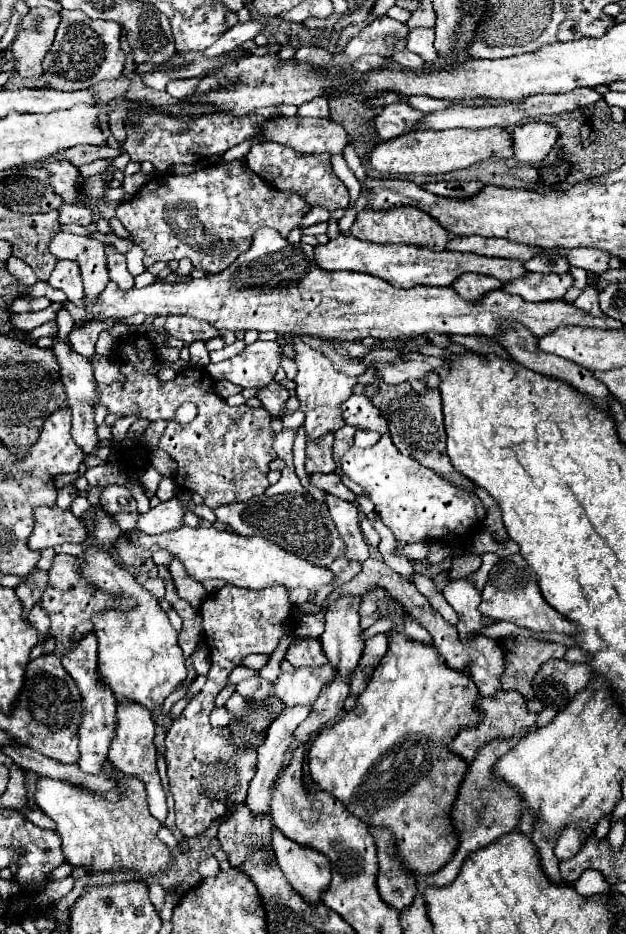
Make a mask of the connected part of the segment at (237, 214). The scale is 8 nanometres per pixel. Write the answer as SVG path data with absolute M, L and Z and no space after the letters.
M232 161L226 165L212 165L202 171L194 171L190 175L158 173L130 201L122 201L116 207L116 219L120 219L120 223L134 235L134 243L144 249L144 267L150 267L156 261L180 261L188 257L196 269L218 273L234 263L236 257L250 247L256 229L272 227L282 237L288 237L288 233L300 225L308 211L310 205L306 205L298 195L272 189L262 177L250 171L246 161Z

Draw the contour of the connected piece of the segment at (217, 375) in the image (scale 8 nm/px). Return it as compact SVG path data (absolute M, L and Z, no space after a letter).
M256 341L252 345L246 345L246 349L240 355L232 357L232 359L226 359L222 363L210 363L206 367L206 371L216 381L228 379L228 381L232 381L232 383L236 383L240 387L264 387L264 385L268 385L272 381L272 377L274 377L274 373L278 369L278 363L280 363L280 355L282 353L280 353L278 341Z

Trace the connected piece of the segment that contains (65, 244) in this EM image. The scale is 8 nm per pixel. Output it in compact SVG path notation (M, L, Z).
M58 231L54 239L50 239L50 253L58 259L74 259L80 265L88 301L94 301L94 297L106 287L106 255L104 245L100 241Z

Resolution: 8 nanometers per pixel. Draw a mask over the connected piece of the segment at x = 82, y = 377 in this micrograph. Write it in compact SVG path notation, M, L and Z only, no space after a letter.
M52 335L54 339L54 345L52 345L52 351L54 351L54 357L60 365L60 379L66 387L66 395L68 395L68 403L70 403L70 409L72 409L72 437L74 441L82 447L82 451L86 455L94 453L96 447L98 447L98 437L96 437L96 425L92 423L92 415L94 415L94 407L92 407L92 399L94 399L94 393L96 393L96 381L94 381L94 367L90 365L88 359L82 359L82 355L74 353L72 347L68 343L64 343L58 335Z

